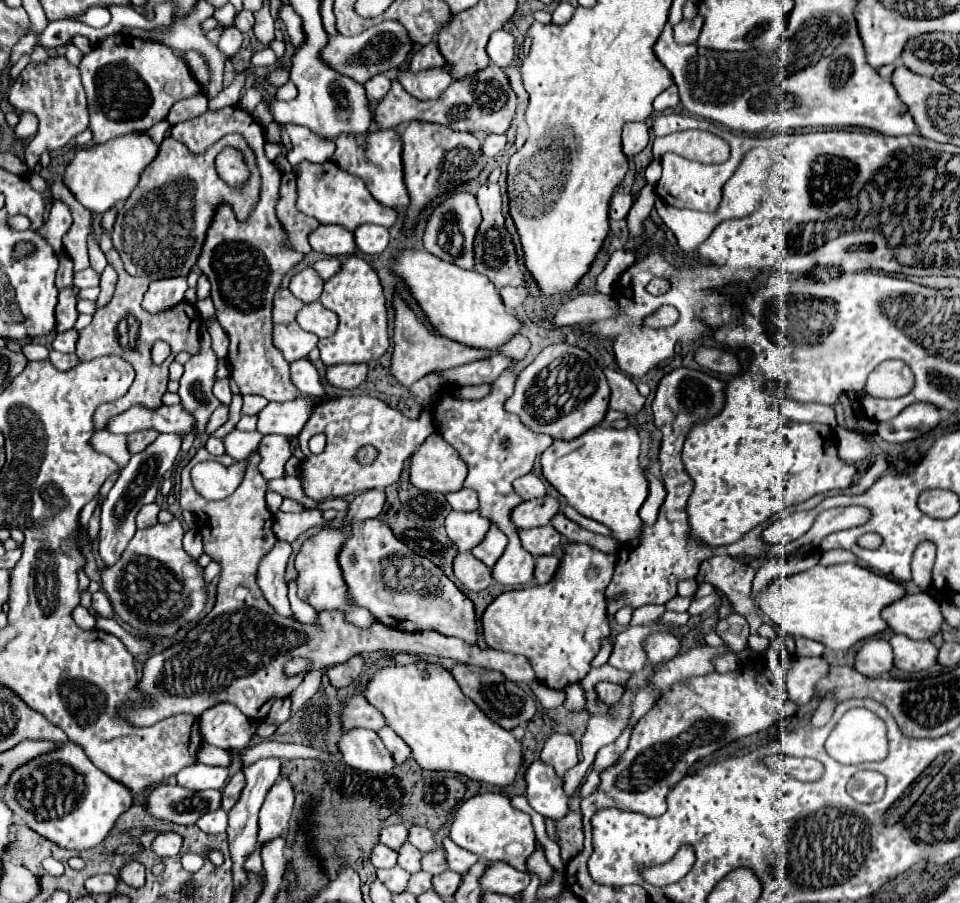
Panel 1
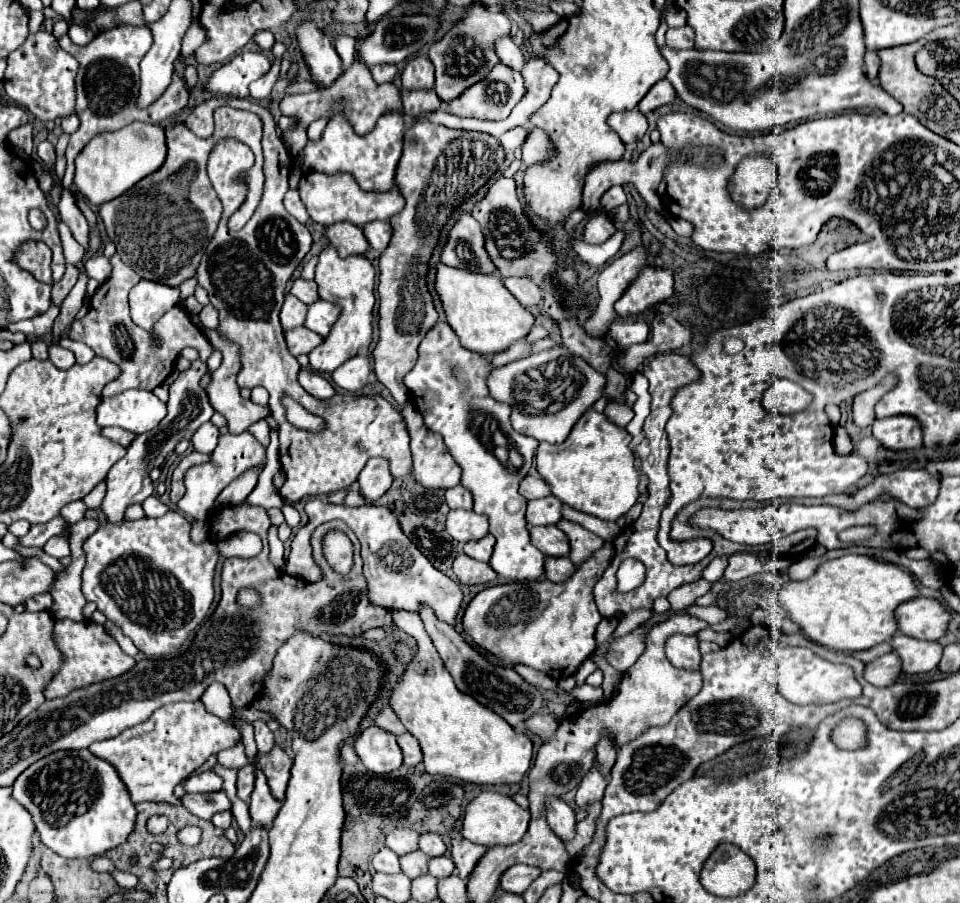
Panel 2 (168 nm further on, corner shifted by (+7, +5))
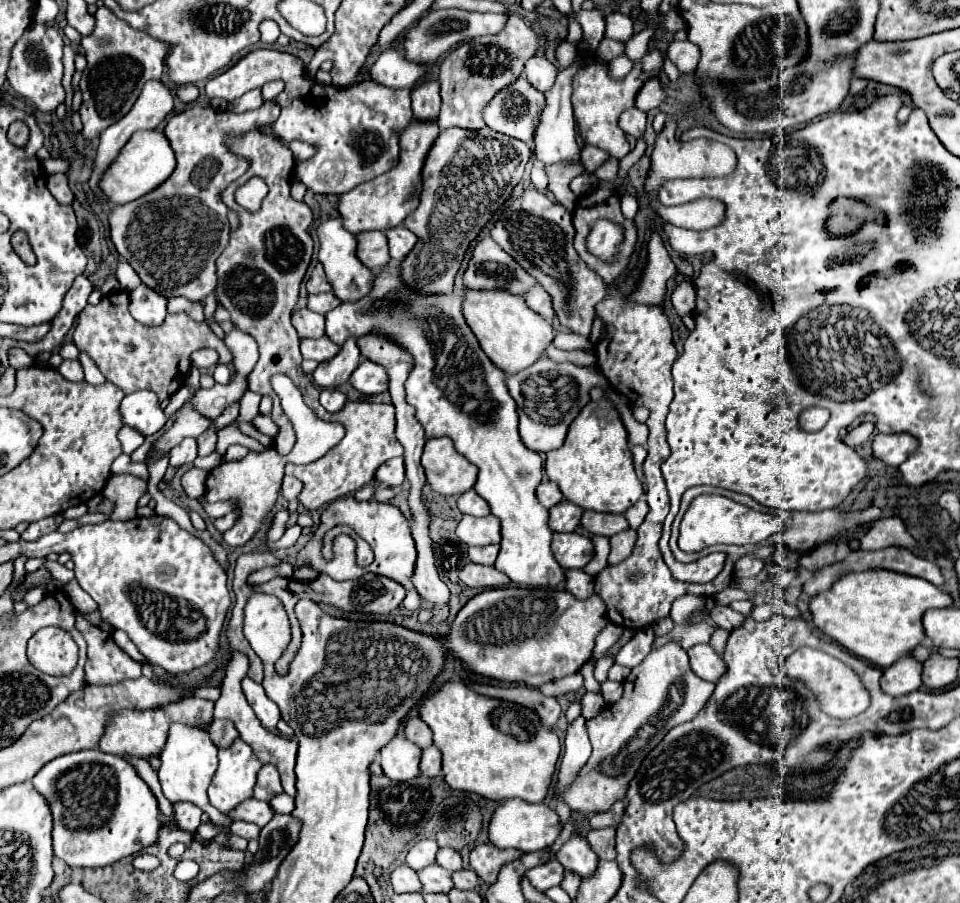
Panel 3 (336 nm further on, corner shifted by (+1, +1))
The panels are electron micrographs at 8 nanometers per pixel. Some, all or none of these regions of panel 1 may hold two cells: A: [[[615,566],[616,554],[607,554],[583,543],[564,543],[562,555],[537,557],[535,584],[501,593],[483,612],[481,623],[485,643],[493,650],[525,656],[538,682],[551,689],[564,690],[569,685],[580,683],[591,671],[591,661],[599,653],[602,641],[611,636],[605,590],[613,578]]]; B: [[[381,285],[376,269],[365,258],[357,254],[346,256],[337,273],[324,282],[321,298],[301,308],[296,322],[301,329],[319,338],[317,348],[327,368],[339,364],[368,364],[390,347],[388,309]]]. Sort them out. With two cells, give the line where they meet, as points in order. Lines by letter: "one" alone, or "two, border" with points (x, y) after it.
A: two, border (561, 555), (557, 571), (550, 581), (544, 584), (535, 584)
B: two, border (318, 301), (332, 310), (337, 315), (338, 321), (336, 331), (332, 335), (319, 338)

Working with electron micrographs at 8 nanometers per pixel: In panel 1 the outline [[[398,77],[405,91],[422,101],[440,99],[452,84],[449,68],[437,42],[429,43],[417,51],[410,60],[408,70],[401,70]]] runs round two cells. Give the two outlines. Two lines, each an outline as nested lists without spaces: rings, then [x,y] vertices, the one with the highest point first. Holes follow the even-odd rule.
[[[433,42],[423,46],[413,55],[408,71],[411,73],[426,72],[428,69],[441,68],[443,65],[446,65],[445,58],[441,55],[437,42]]]
[[[446,65],[420,73],[401,70],[398,77],[398,81],[403,85],[405,91],[416,100],[422,101],[440,99],[441,95],[452,84],[449,68]]]

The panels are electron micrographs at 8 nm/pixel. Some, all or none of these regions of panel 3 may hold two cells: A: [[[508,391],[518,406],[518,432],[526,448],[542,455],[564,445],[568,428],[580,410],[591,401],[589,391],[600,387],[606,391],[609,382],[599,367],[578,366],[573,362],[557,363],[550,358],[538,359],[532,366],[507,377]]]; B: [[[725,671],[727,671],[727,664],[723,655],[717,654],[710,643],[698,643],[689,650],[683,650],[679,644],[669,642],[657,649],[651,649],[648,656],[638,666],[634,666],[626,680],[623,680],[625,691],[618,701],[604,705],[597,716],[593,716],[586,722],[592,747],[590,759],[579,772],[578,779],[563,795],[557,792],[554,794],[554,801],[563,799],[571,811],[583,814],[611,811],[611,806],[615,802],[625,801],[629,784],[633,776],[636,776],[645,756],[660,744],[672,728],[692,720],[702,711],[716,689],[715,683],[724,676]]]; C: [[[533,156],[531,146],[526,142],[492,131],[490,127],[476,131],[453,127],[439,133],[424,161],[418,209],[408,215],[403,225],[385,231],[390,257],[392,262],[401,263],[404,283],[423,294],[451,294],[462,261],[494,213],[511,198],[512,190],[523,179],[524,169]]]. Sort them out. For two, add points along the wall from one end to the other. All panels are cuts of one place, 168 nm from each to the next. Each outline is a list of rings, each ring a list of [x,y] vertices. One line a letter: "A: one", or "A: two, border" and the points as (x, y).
A: one
B: two, border (687, 650), (688, 663), (691, 669), (704, 680), (714, 683)
C: two, border (402, 225), (405, 225), (415, 235), (416, 242), (401, 263)

